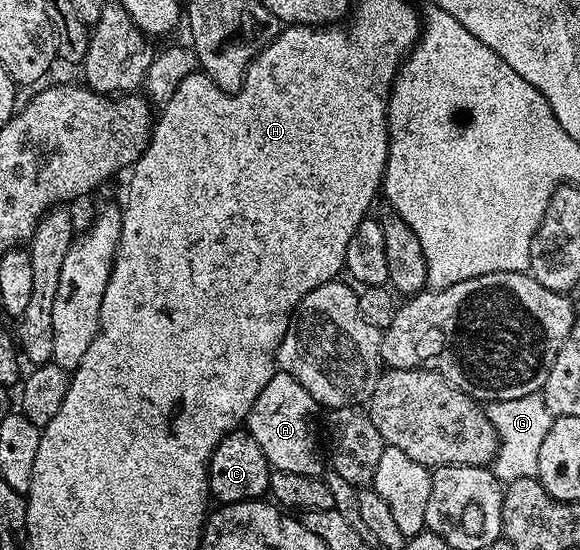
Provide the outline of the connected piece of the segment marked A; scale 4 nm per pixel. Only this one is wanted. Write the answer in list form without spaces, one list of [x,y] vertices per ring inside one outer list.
[[[278,369],[268,385],[260,389],[260,397],[256,397],[244,427],[252,437],[256,437],[256,445],[264,449],[264,457],[273,470],[321,476],[324,459],[322,455],[322,459],[318,456],[318,435],[314,432],[314,414],[317,411],[320,411],[320,404],[314,400],[312,393],[308,393],[296,377]]]

